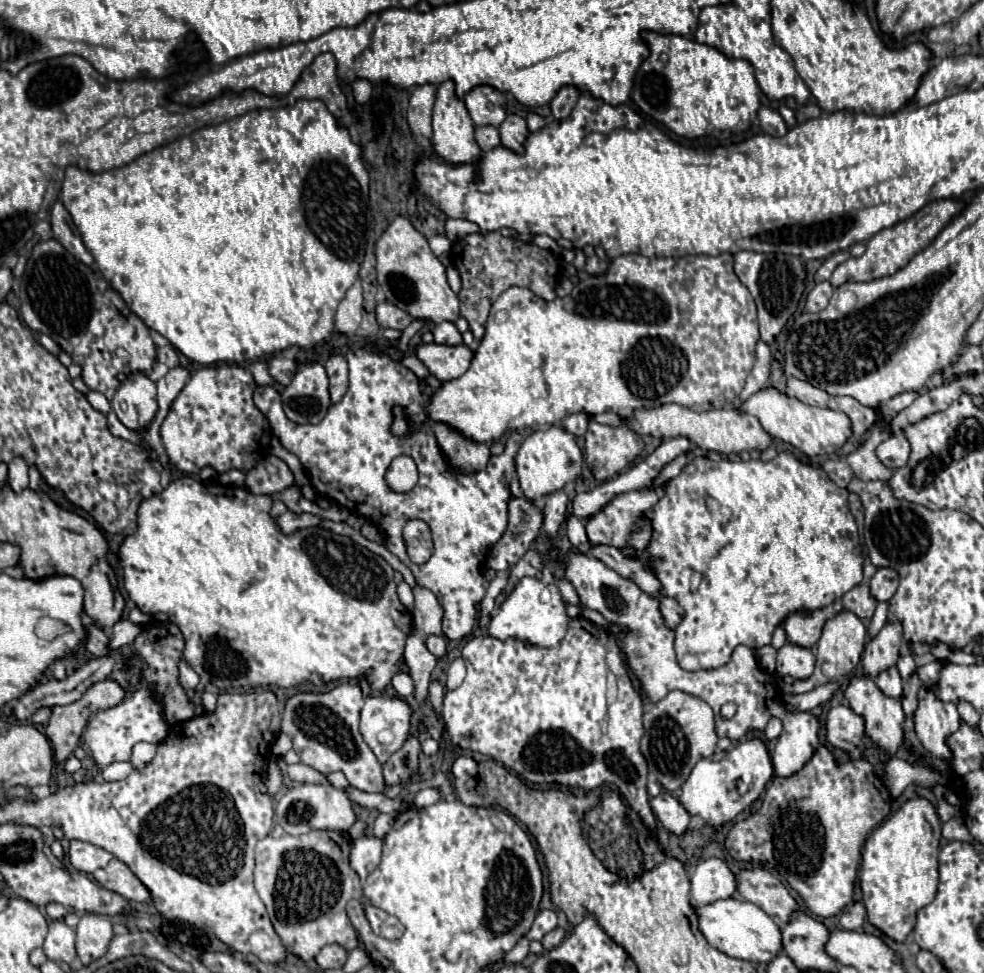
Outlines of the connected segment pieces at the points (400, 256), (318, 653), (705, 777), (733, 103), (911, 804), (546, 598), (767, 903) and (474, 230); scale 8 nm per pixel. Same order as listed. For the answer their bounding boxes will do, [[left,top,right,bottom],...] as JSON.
[[375,216,461,324],[119,476,413,694],[679,740,773,828],[633,32,761,140],[861,798,941,942],[487,578,569,648],[737,868,797,924],[445,220,479,242]]

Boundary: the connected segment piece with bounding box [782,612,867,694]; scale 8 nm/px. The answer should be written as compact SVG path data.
M839 612L837 616L827 620L827 624L823 626L823 634L817 642L817 662L815 662L813 676L807 680L796 680L793 684L784 684L782 686L783 693L801 694L809 692L821 684L827 684L829 680L841 680L841 678L849 676L861 660L865 640L867 640L867 628L863 626L863 622L851 612Z

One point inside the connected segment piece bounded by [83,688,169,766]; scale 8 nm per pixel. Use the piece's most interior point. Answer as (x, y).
(111, 734)

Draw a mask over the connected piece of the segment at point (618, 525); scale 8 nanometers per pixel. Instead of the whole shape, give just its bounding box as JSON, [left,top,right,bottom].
[585,484,665,552]

